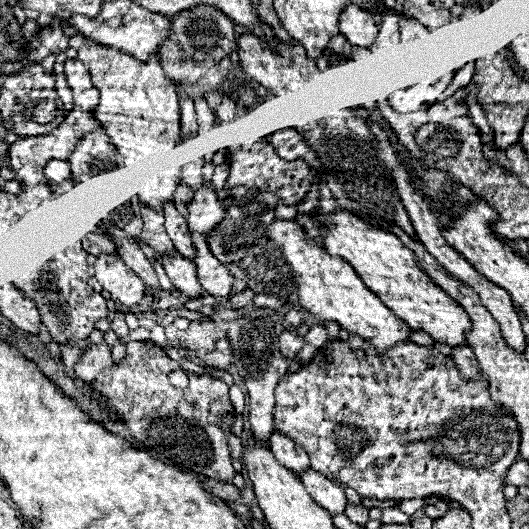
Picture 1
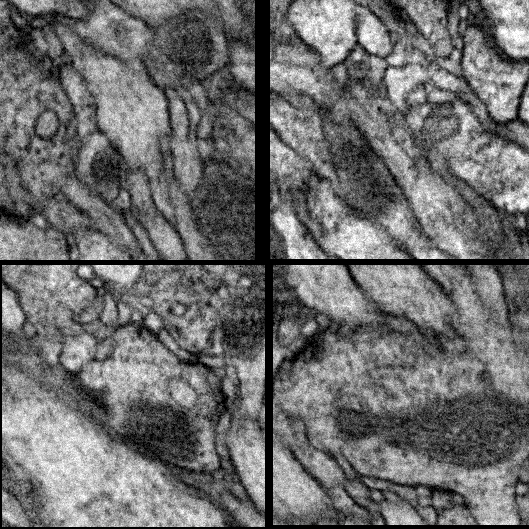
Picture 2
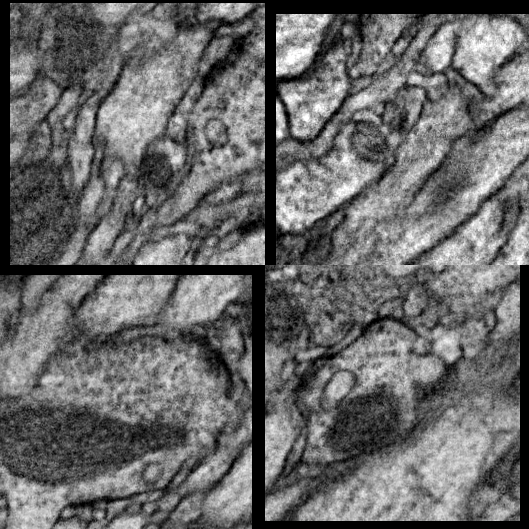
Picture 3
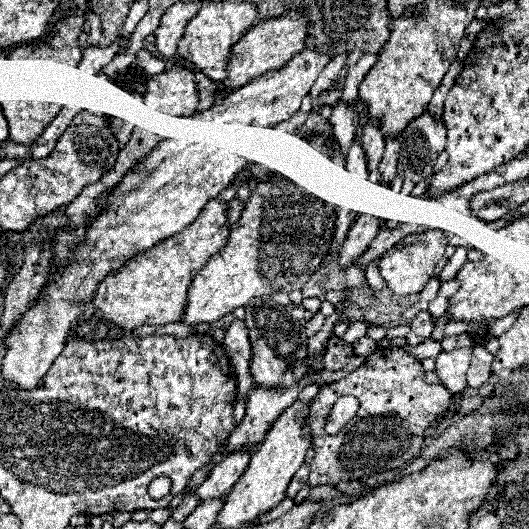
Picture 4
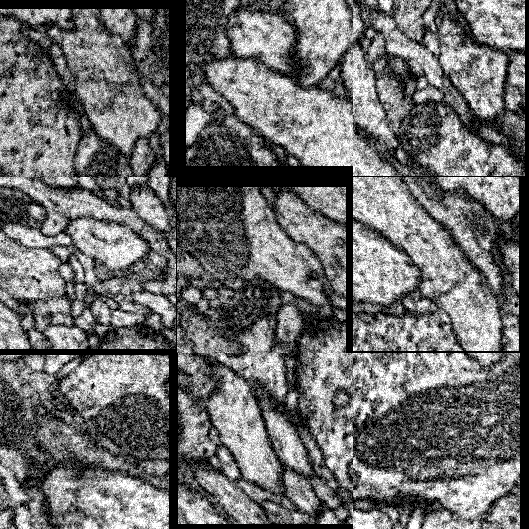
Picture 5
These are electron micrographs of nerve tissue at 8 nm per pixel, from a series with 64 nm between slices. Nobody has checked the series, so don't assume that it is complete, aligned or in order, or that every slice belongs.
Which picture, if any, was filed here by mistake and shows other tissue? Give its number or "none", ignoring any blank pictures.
none

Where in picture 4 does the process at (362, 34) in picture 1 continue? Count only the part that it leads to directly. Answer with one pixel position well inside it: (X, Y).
(173, 24)

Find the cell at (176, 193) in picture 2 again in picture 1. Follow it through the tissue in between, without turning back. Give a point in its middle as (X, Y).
(215, 279)

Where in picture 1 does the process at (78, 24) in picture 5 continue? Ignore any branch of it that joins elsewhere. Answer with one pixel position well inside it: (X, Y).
(141, 111)

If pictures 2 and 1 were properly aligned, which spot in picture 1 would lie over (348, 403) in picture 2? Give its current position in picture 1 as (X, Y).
(351, 417)

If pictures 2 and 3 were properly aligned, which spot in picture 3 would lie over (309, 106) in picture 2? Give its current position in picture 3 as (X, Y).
(499, 125)

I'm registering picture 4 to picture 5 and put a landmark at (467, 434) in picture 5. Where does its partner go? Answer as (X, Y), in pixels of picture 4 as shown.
(49, 450)

